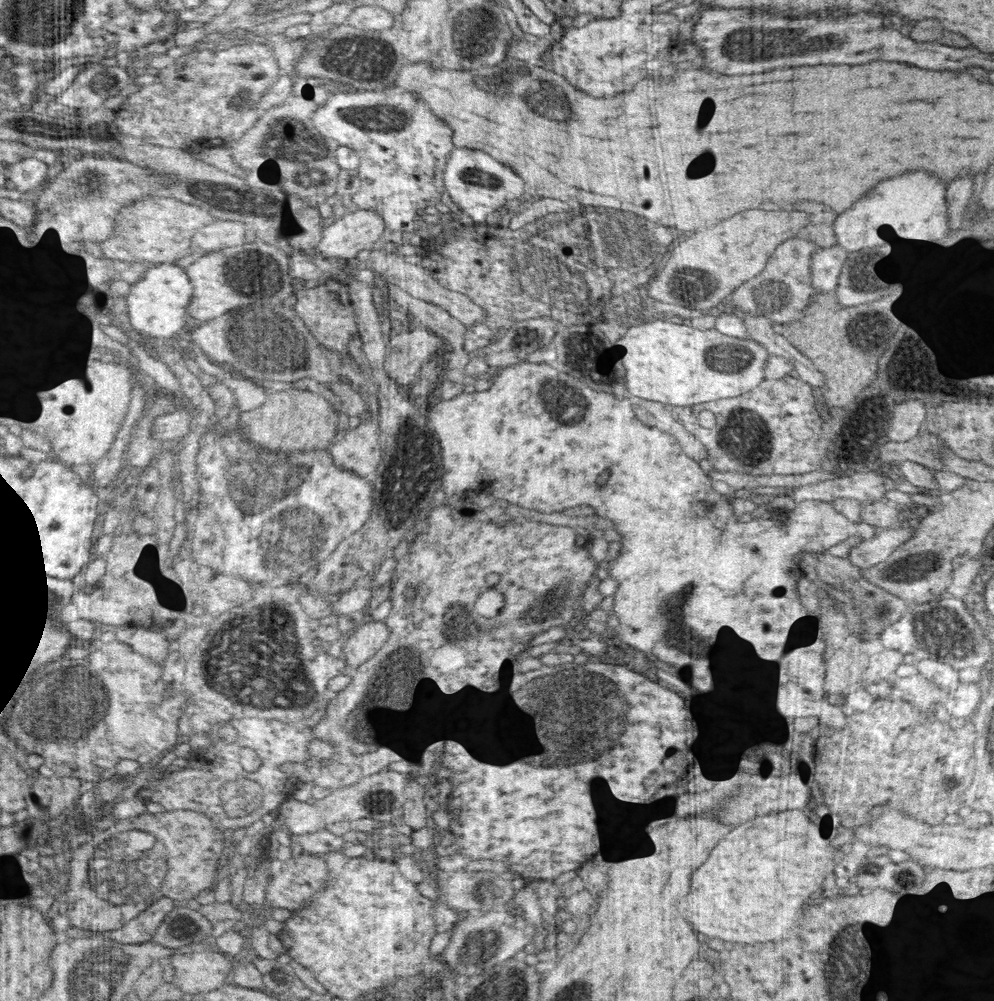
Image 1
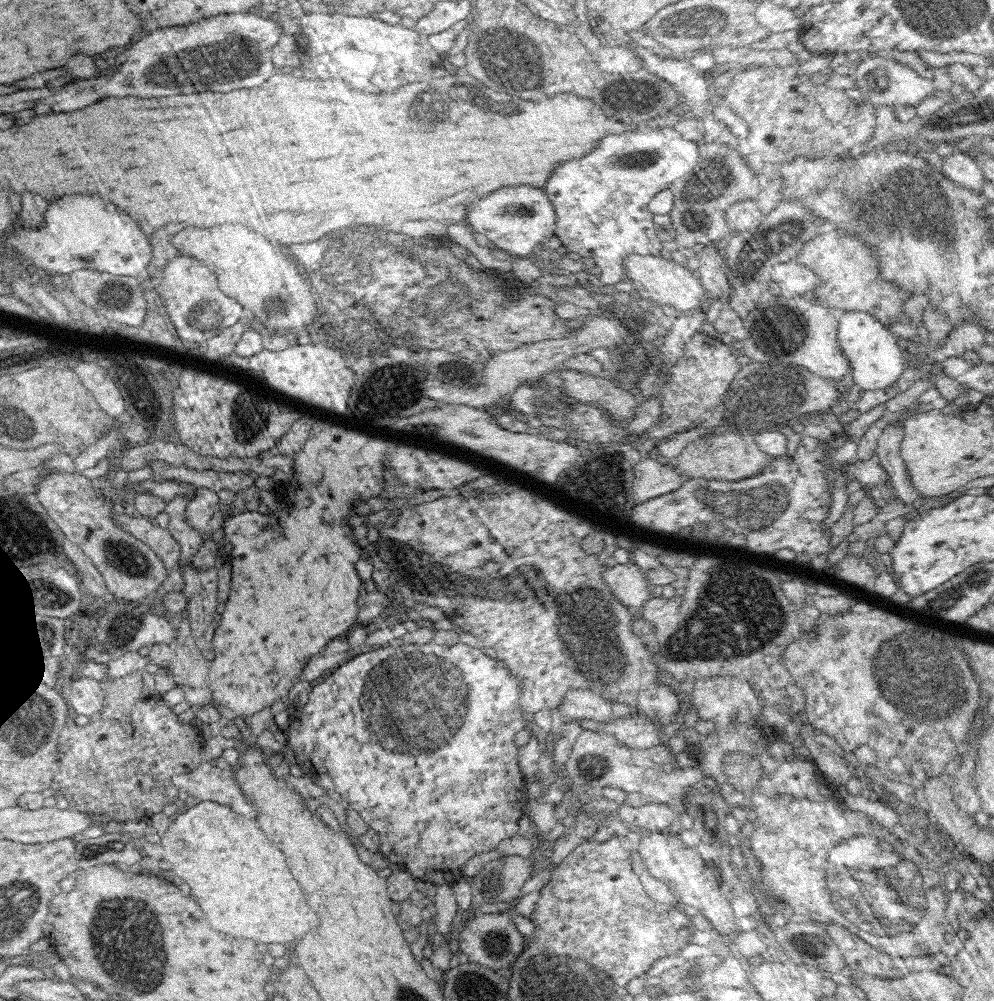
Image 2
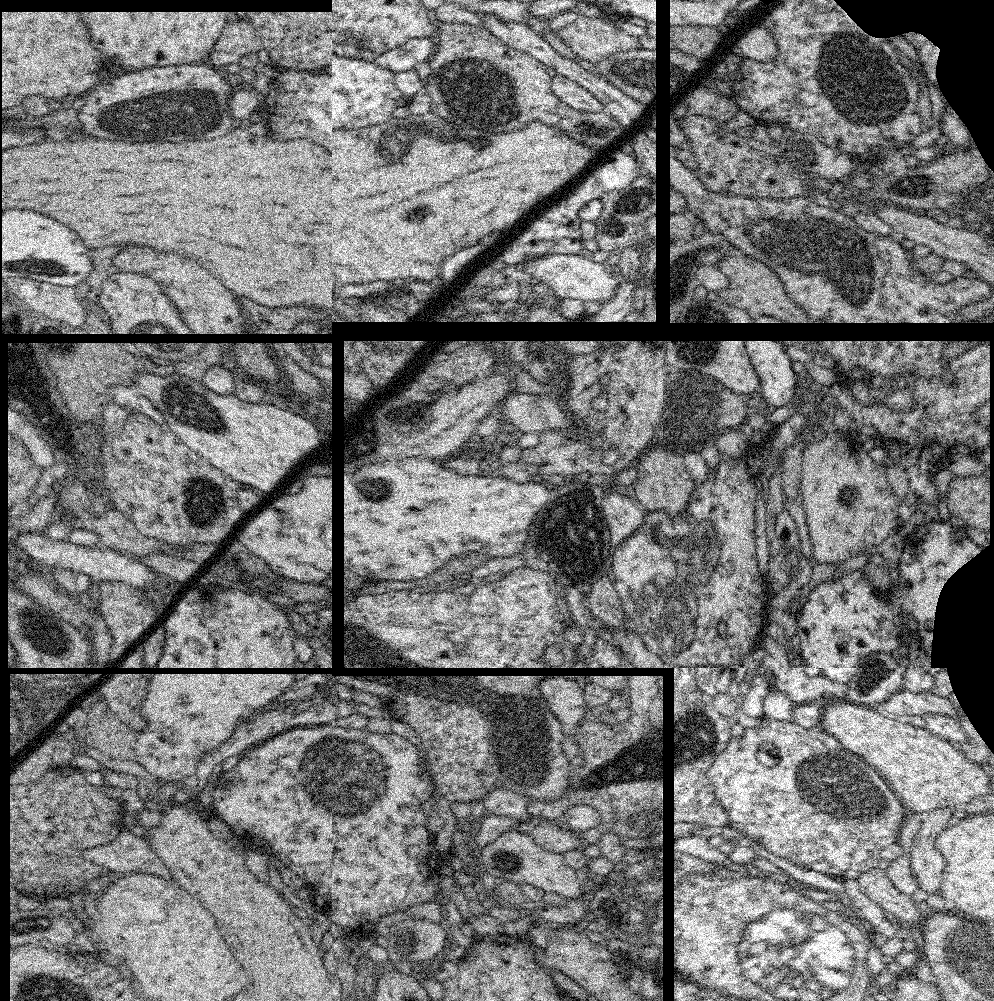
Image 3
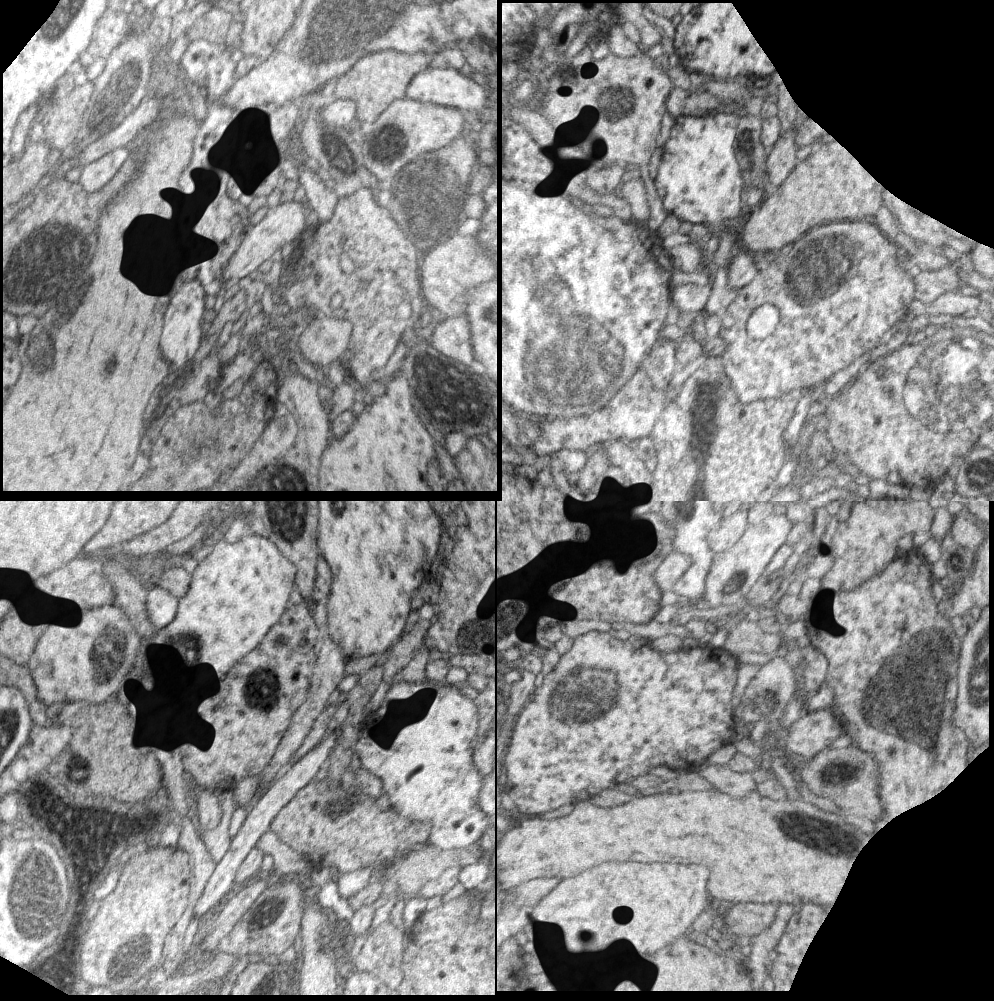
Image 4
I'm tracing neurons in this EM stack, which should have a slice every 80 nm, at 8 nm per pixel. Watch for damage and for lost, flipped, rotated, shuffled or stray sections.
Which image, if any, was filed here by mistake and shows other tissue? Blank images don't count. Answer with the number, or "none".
none

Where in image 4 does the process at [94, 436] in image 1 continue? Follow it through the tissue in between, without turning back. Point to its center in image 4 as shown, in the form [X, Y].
[613, 112]

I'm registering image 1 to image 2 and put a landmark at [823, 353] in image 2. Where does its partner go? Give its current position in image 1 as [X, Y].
[210, 297]

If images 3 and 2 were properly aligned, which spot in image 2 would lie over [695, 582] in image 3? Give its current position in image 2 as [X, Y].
[751, 523]

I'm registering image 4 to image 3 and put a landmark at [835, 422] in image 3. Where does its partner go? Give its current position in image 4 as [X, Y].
[544, 79]

